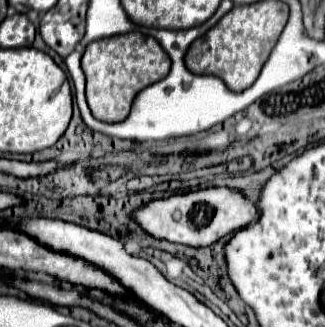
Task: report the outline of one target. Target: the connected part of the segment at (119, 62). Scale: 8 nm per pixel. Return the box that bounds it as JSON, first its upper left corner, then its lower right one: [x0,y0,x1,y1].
[82,32,170,122]

